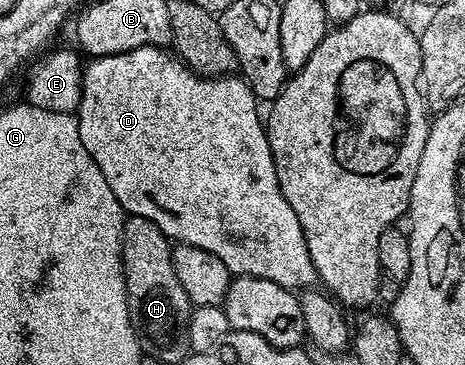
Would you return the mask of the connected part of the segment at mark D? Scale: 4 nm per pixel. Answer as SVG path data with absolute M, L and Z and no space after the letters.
M146 45L136 47L135 50L124 51L122 54L104 55L103 57L90 57L82 66L82 98L76 110L78 119L78 130L80 131L80 143L84 143L84 151L88 151L88 155L92 155L92 159L100 167L100 171L104 171L104 179L108 179L108 187L112 187L112 195L116 195L116 199L120 203L123 213L130 217L143 217L152 223L156 223L156 227L160 227L160 231L169 237L171 242L181 243L183 245L191 245L192 247L200 247L204 251L208 251L212 255L216 255L216 259L220 259L220 263L224 263L224 267L228 267L231 275L241 275L243 277L256 277L258 279L272 279L272 283L280 283L280 287L301 290L303 287L310 287L313 281L316 281L314 264L312 263L312 255L308 255L308 243L304 239L304 231L300 227L300 219L296 219L296 211L292 211L292 207L288 207L288 199L284 199L284 191L280 191L280 183L276 179L276 167L272 159L272 151L268 143L268 135L266 134L266 126L264 124L263 114L258 114L260 102L245 80L238 75L227 75L225 77L204 77L200 73L194 72L186 66L169 48L162 48L156 45Z

